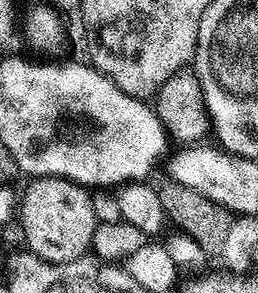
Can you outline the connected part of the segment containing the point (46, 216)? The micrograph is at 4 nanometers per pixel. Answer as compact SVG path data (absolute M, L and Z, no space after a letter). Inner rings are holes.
M39 175L27 183L30 184L27 185L22 199L20 195L16 217L24 225L28 250L49 263L67 263L82 259L92 248L94 230L99 224L92 209L91 192L81 183L55 175Z

